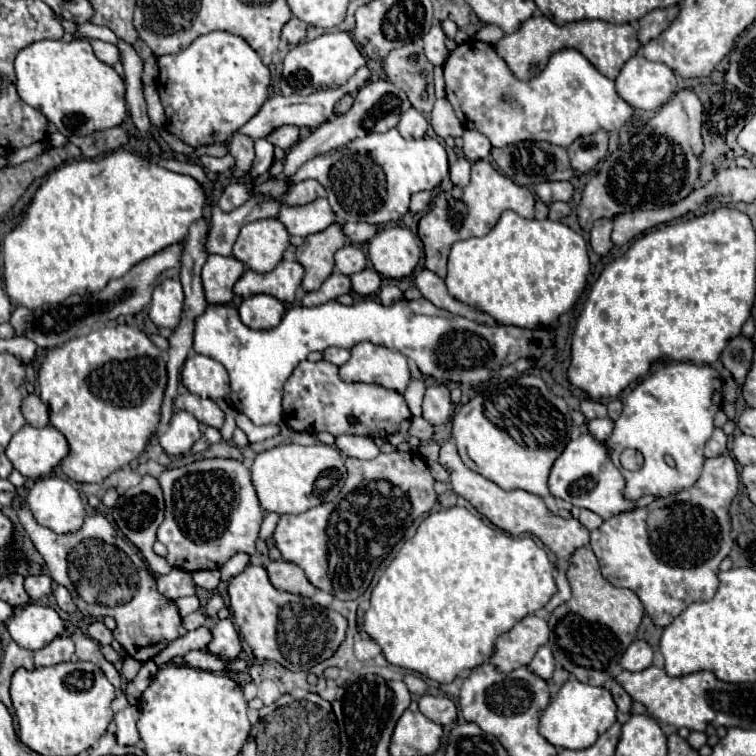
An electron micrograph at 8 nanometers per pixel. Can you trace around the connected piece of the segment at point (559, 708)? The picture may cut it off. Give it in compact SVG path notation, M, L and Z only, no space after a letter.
M575 678L567 680L563 688L559 690L557 698L547 706L547 710L541 716L539 732L541 736L551 742L555 748L567 748L567 750L583 750L595 744L595 740L613 726L617 714L617 706L613 702L613 696L607 688L583 684Z

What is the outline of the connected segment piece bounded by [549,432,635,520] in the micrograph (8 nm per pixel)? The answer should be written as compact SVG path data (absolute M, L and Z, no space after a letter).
M589 432L571 440L565 446L563 454L555 460L551 476L549 476L549 490L553 496L557 496L573 506L587 508L587 510L599 514L603 520L607 520L619 512L635 508L635 502L625 498L625 494L623 494L625 478L611 462L607 446L599 440L595 440Z

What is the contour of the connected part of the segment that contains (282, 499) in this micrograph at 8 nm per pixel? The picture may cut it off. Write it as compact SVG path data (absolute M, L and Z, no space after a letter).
M281 444L257 454L251 476L253 476L253 486L257 490L259 502L265 512L301 514L307 508L333 500L345 484L347 470L345 470L343 454L335 446Z

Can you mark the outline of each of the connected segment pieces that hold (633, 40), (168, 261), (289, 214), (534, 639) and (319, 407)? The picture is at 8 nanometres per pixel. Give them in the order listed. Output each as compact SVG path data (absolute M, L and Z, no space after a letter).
M531 16L527 22L523 22L523 26L517 32L503 36L503 40L495 44L495 50L499 52L499 56L507 60L509 68L515 72L515 76L519 76L519 80L531 80L537 74L537 68L541 72L549 56L563 48L579 50L595 68L599 68L603 76L615 80L621 66L639 52L641 44L637 40L637 28L631 24L619 26L603 20L581 20L581 22L569 22L569 24L557 26L547 16L537 16L537 18Z
M175 244L175 246L165 248L163 252L157 252L155 256L133 266L125 276L109 280L107 286L97 294L69 296L61 304L47 304L37 310L17 306L9 318L9 324L15 328L15 336L25 336L25 338L33 340L37 346L51 350L51 348L65 344L67 340L71 340L75 336L95 330L95 326L107 324L107 320L115 320L119 316L129 316L129 314L139 314L151 302L153 290L167 278L175 278L179 274L181 250L183 250L183 246Z
M325 198L313 200L303 206L287 206L281 204L279 216L277 216L289 230L289 234L295 236L309 236L315 232L325 230L331 222L335 222L335 214L331 212L331 206Z
M525 616L519 624L515 624L515 628L497 640L491 662L501 672L511 672L515 668L527 666L533 660L537 648L545 646L547 640L547 622L539 616Z
M303 360L283 388L283 422L295 432L321 432L327 430L333 436L357 434L357 436L387 436L397 430L409 428L411 412L405 398L377 384L347 384L339 380L339 368L327 360L309 362Z

